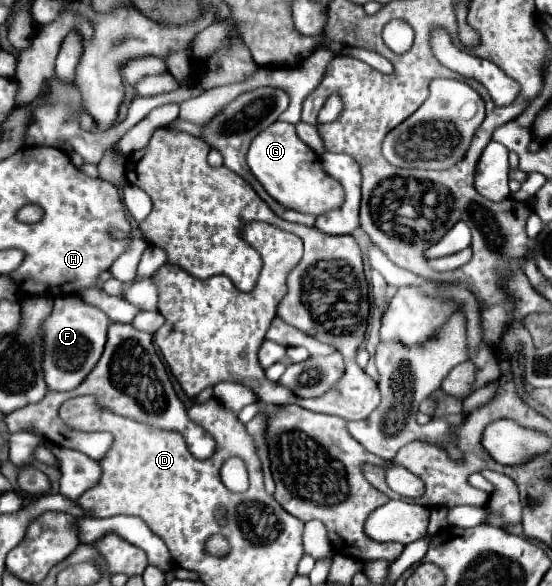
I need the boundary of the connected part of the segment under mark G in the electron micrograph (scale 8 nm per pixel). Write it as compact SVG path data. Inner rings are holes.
M276 120L272 126L262 130L250 144L248 166L264 190L282 206L288 206L298 212L310 212L320 216L342 204L342 188L320 168L320 156L306 146L294 130L294 124Z

